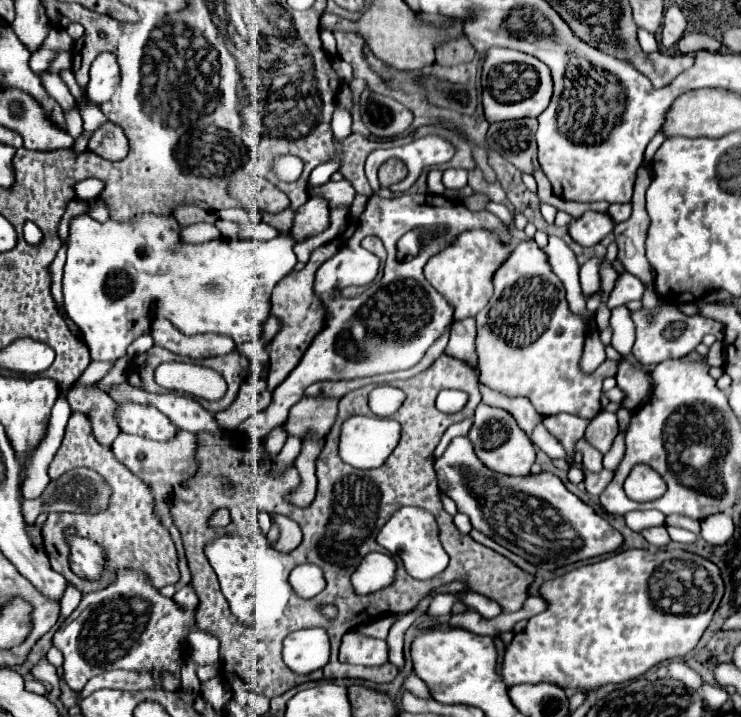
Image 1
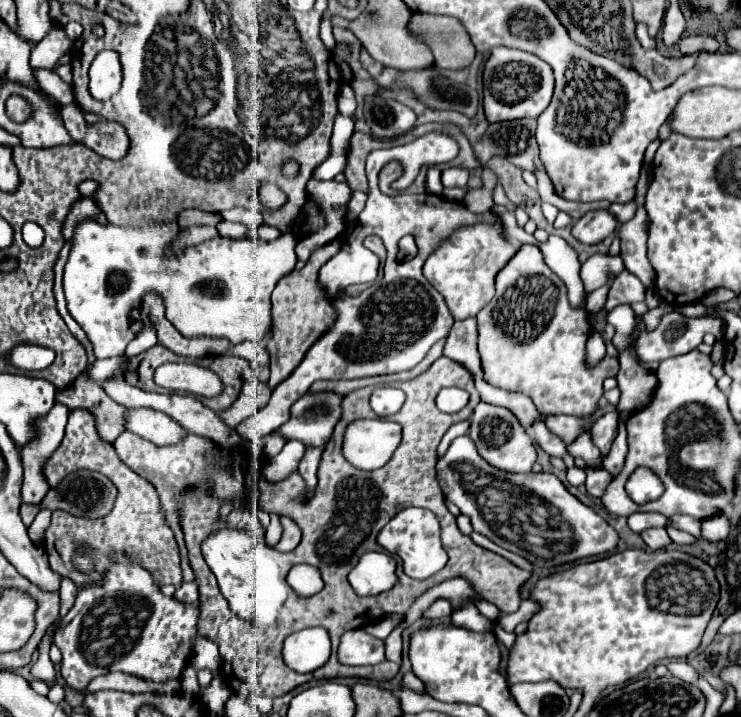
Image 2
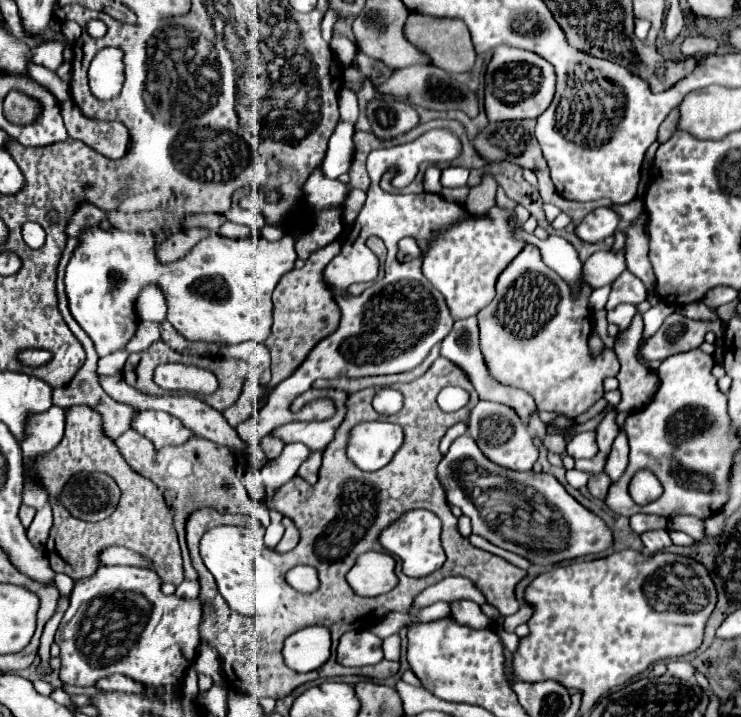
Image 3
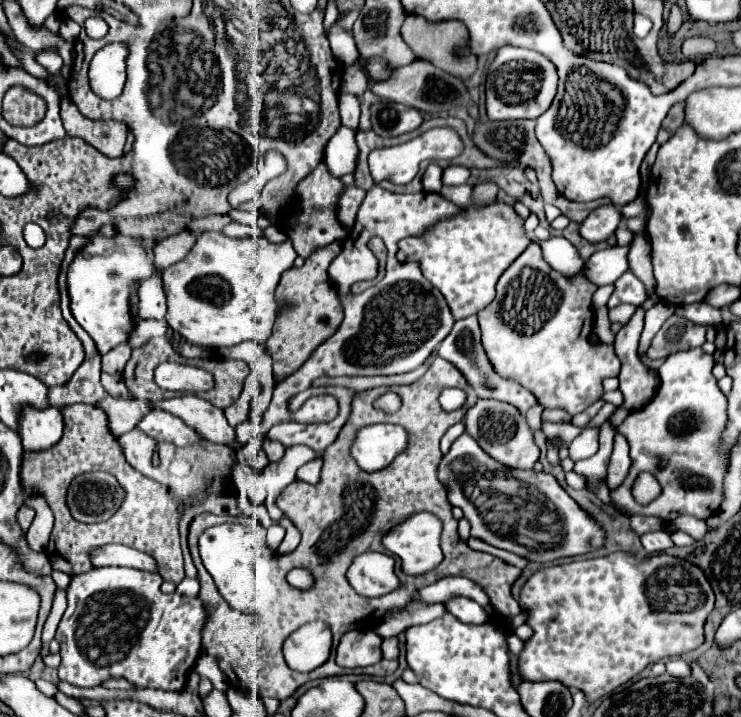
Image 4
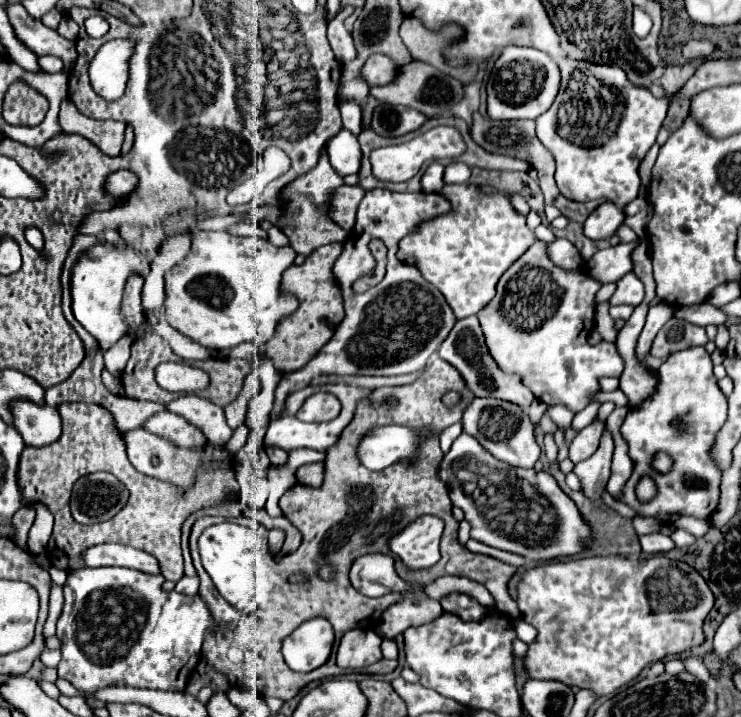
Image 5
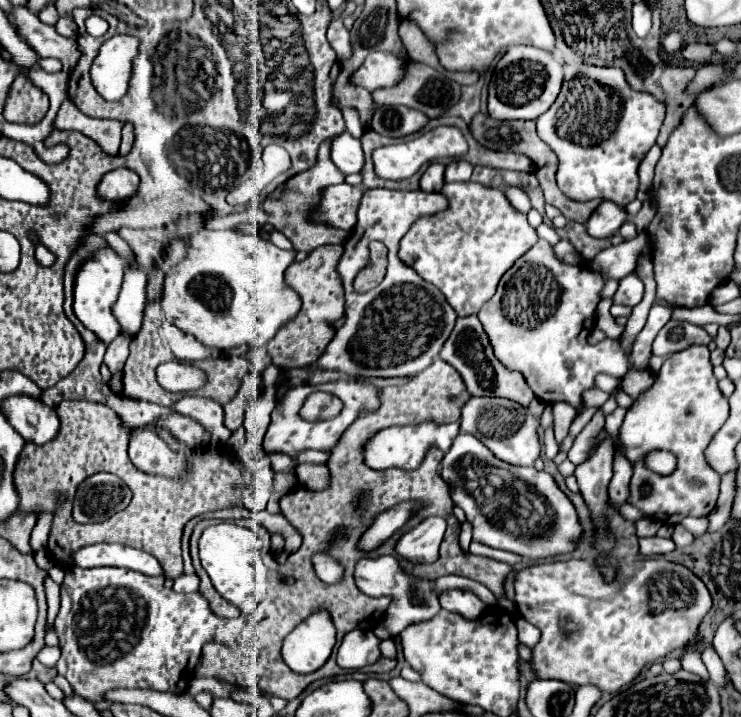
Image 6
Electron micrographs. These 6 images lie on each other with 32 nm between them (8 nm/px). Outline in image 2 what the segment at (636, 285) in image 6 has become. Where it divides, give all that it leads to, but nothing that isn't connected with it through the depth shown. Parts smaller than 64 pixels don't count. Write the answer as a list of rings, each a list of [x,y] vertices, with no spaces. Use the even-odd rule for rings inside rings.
[[[624,270],[622,276],[616,278],[616,284],[610,288],[610,296],[608,296],[608,310],[612,310],[618,304],[632,304],[632,302],[642,302],[644,300],[644,284],[630,274],[628,270]]]

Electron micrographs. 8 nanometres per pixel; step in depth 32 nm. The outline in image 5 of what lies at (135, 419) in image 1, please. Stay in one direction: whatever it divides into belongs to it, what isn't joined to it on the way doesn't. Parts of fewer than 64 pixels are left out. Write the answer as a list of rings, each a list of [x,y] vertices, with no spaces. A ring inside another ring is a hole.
[[[160,412],[152,416],[152,420],[144,424],[144,428],[178,446],[204,446],[208,442],[198,426],[186,422],[186,418],[172,412]]]

